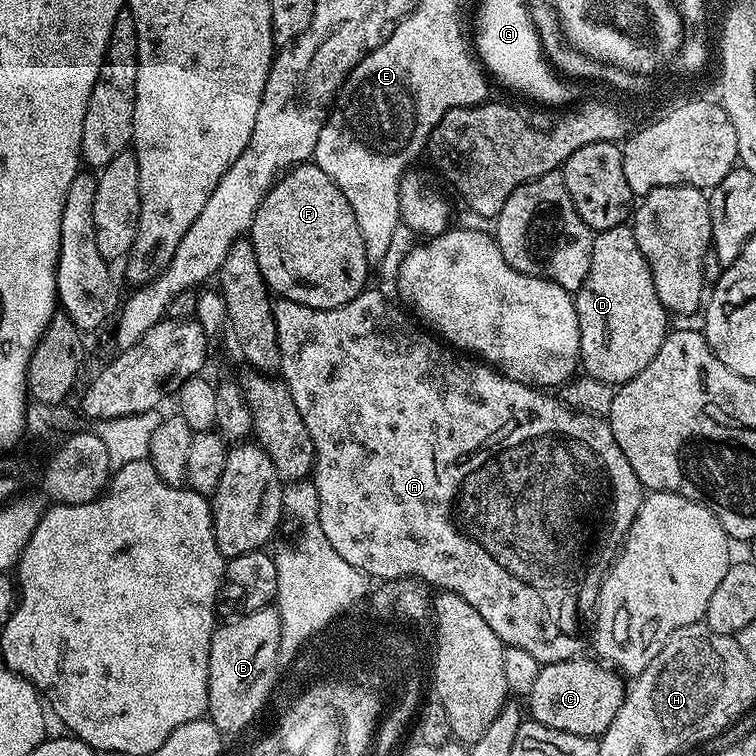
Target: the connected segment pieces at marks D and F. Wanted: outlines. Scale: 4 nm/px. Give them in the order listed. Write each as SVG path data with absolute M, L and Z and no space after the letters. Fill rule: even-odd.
M627 223L593 235L590 274L586 274L586 282L582 282L582 286L574 293L574 299L580 327L578 360L587 375L593 376L595 380L601 380L606 385L619 386L630 378L642 374L642 370L650 366L654 354L658 354L662 342L669 334L670 316L658 298L658 290L654 290L652 271L642 250L638 250L638 238L634 238Z
M314 162L287 169L272 185L254 214L250 239L258 270L277 297L293 300L308 308L340 308L365 291L370 265L358 218L354 218L354 210L350 210L346 194L342 194L335 182Z

